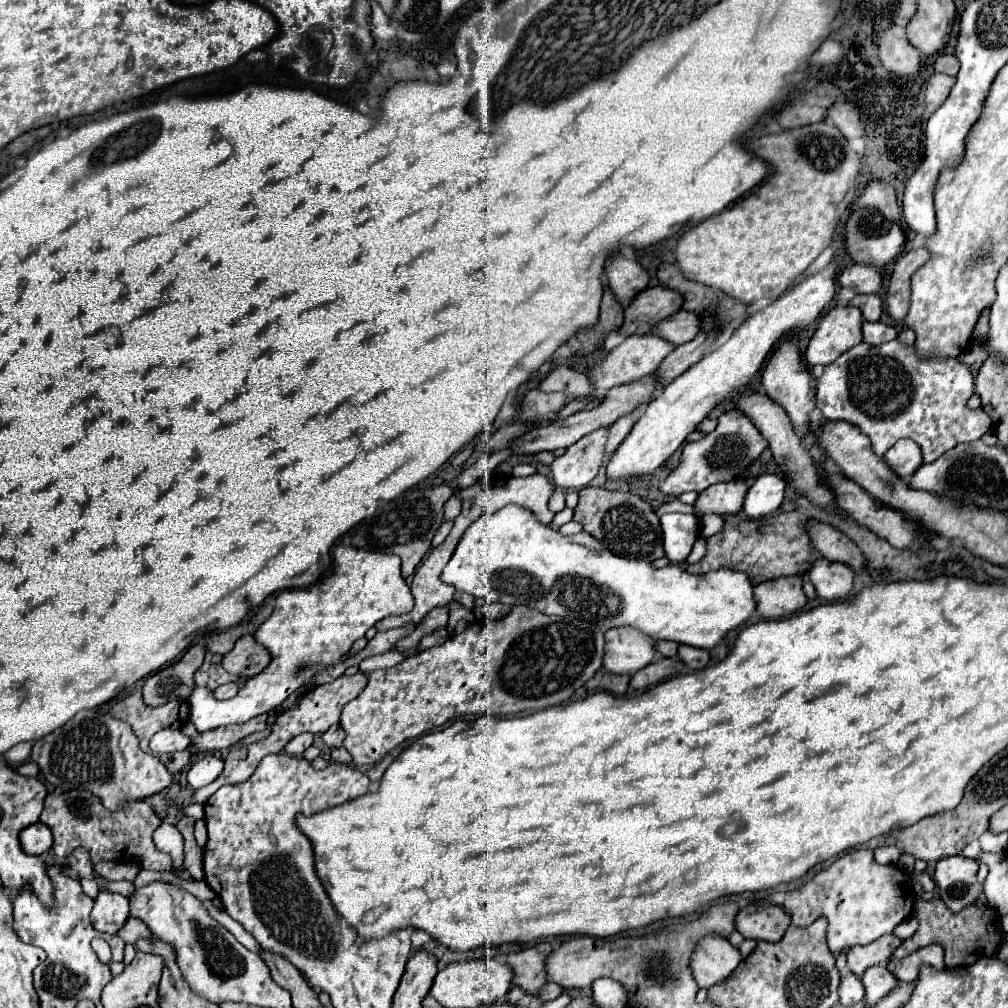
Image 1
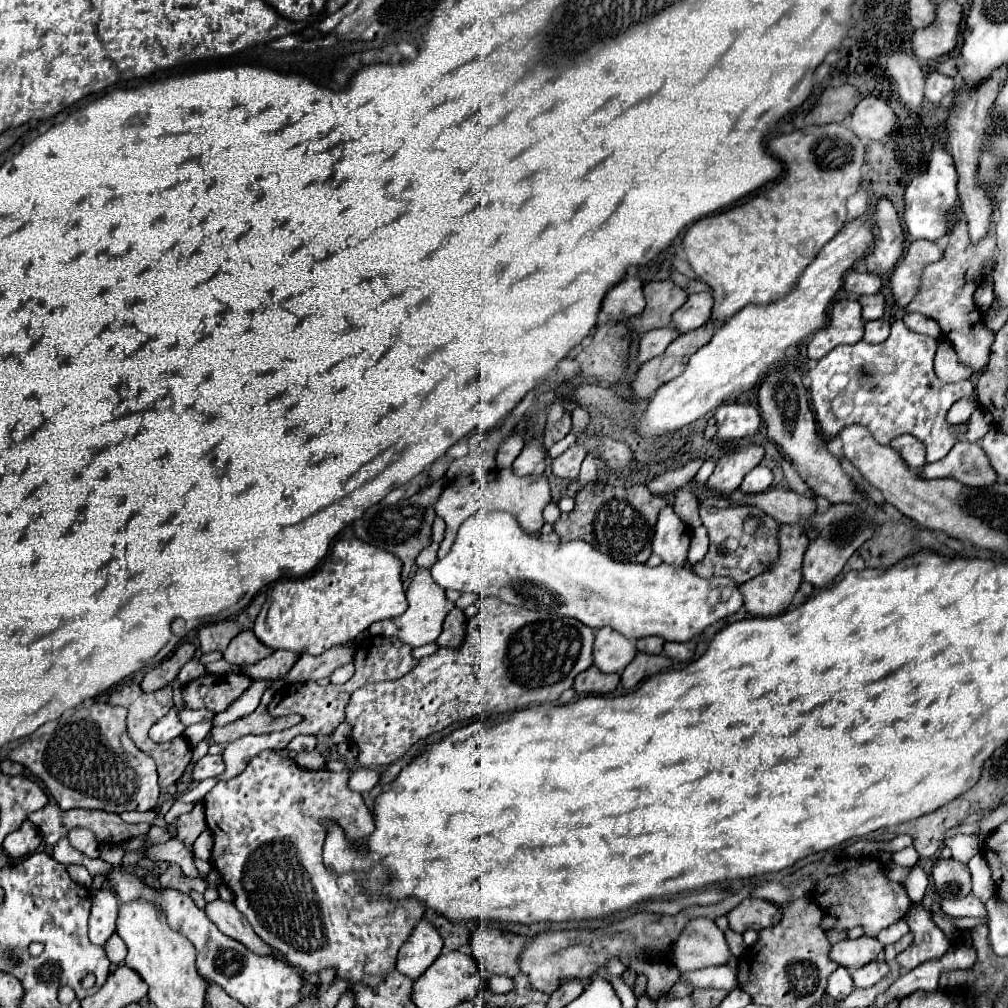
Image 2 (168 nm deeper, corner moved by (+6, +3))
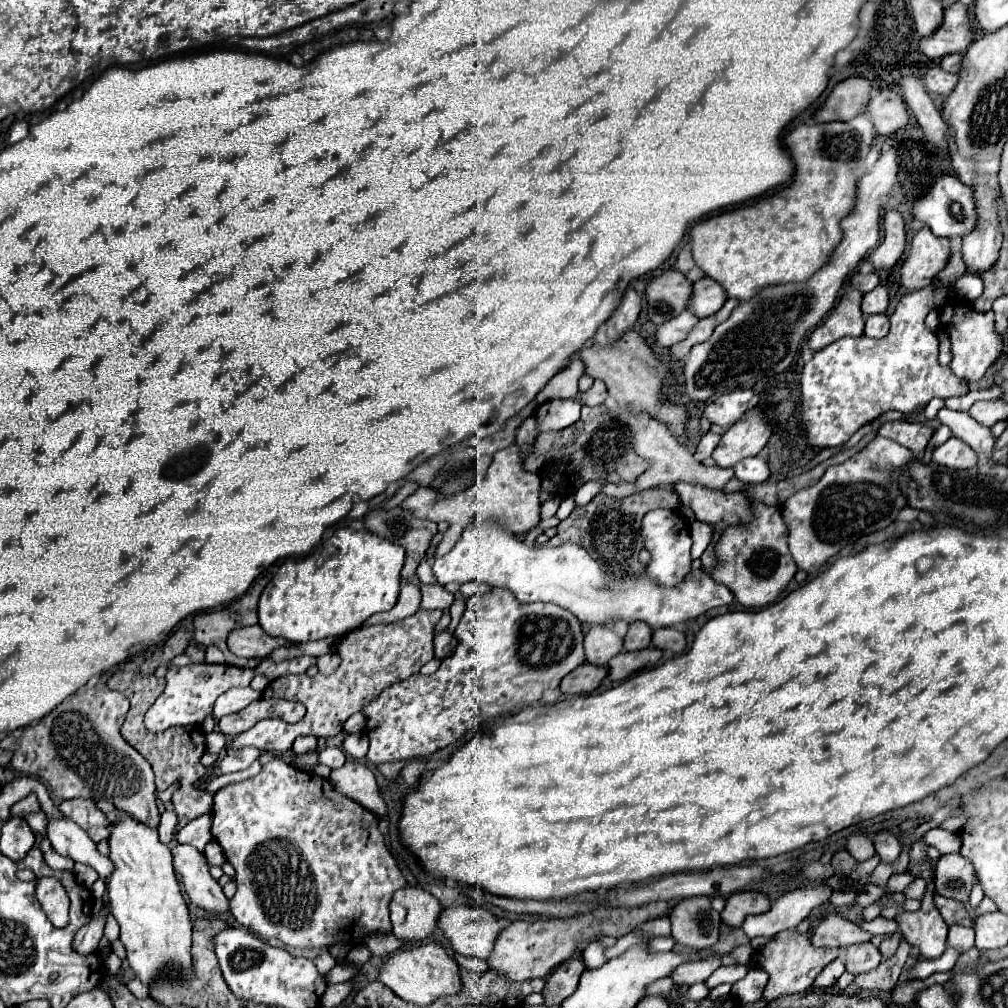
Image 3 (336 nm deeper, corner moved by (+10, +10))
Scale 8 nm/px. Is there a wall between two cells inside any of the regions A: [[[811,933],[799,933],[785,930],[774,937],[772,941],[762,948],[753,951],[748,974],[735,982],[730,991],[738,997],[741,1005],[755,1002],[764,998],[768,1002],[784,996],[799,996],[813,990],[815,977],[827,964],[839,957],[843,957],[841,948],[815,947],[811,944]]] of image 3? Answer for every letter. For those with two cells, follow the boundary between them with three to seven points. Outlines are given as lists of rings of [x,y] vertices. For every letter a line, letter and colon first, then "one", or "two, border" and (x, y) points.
A: two, border (750, 967), (758, 966), (768, 975), (762, 992), (763, 997)

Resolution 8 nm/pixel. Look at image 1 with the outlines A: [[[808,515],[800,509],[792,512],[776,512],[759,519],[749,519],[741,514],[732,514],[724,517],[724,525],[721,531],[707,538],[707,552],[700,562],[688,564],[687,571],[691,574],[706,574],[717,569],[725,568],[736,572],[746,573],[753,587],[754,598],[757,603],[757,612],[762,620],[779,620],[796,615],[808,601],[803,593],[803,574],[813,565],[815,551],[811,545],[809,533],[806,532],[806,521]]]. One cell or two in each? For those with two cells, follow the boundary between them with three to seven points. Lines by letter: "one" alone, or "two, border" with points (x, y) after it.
A: two, border (802, 574), (783, 575), (766, 579), (754, 585)

